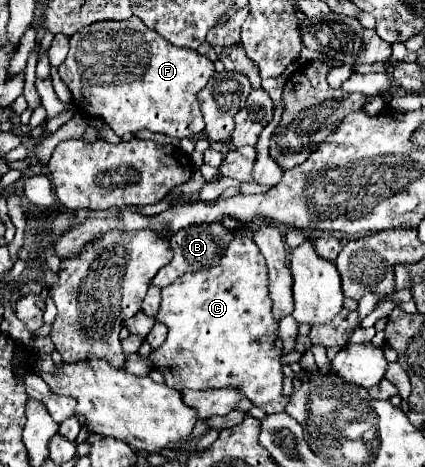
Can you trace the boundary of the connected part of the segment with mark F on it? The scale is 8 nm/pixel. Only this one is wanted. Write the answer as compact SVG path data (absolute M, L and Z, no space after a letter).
M127 19L127 21L109 21L109 23L93 23L93 27L83 27L77 35L73 35L73 39L69 41L71 43L71 49L69 49L69 55L67 59L63 61L63 65L57 69L59 71L59 77L61 81L69 87L71 95L73 95L73 101L75 101L75 107L89 115L89 117L103 117L103 121L121 137L125 133L135 133L139 129L149 129L153 133L163 133L163 135L169 135L169 137L177 137L177 139L183 139L183 137L195 137L199 135L203 129L205 129L205 123L203 123L203 115L201 115L201 109L199 109L199 103L197 103L197 93L207 85L207 81L211 79L211 75L215 73L215 67L213 63L199 55L197 51L181 51L181 47L169 47L169 43L165 43L165 39L161 39L161 35L149 31L145 27L145 23L141 23L141 19Z

